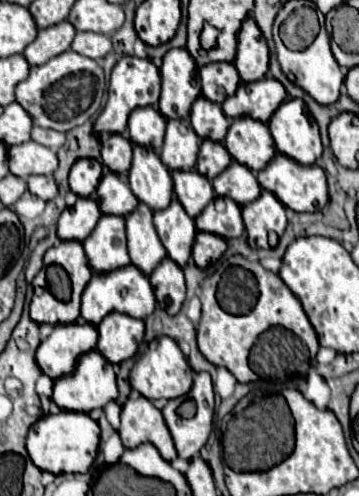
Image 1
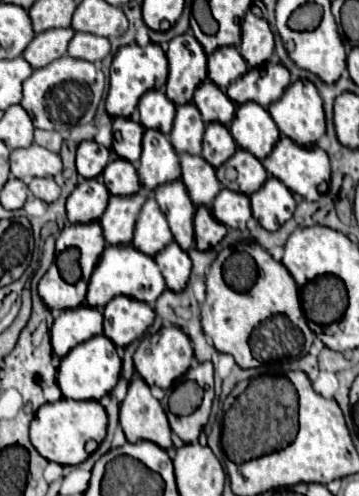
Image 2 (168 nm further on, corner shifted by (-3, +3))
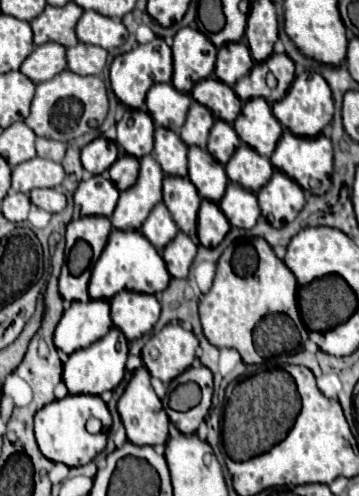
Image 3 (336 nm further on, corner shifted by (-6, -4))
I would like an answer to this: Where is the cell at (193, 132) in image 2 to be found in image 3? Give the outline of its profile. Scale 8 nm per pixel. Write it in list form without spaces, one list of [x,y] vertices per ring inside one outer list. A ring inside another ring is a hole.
[[[192,100],[192,108],[188,110],[188,120],[184,122],[184,128],[180,128],[180,140],[184,140],[186,146],[206,148],[212,124],[214,124],[212,112],[206,106]]]

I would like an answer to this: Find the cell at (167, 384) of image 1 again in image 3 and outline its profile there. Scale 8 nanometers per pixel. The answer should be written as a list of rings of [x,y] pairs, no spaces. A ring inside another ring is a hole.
[[[172,322],[146,342],[142,348],[142,360],[152,378],[170,382],[194,362],[196,350],[198,340],[194,334]]]

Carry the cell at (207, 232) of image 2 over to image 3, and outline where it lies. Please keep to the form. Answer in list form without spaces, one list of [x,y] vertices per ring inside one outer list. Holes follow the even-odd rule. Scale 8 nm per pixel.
[[[208,200],[202,202],[198,212],[198,240],[206,248],[216,248],[224,236],[228,234],[230,224],[226,216],[220,212],[218,204],[212,204]]]

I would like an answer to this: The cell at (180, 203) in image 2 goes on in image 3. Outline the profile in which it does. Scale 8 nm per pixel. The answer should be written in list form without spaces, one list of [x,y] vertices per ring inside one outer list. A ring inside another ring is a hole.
[[[164,176],[162,194],[164,194],[164,204],[168,206],[178,228],[182,232],[188,232],[188,236],[196,238],[198,208],[200,208],[202,200],[200,200],[194,184],[188,178]]]

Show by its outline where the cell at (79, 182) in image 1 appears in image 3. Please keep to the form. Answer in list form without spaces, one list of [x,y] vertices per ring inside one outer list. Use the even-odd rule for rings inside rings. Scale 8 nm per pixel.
[[[102,136],[94,138],[88,146],[82,148],[82,166],[90,174],[104,174],[118,158],[116,142],[110,142]]]

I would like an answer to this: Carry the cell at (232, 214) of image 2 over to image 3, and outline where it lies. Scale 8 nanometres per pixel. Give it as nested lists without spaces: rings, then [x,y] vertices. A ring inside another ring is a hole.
[[[228,184],[226,194],[218,206],[228,218],[228,222],[236,228],[252,228],[260,216],[256,196],[238,184]]]

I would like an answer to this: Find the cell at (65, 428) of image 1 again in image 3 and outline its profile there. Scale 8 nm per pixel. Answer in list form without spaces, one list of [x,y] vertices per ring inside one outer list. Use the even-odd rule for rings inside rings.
[[[78,394],[78,396],[66,396],[62,400],[54,400],[46,404],[42,410],[36,412],[34,418],[34,432],[36,432],[36,442],[40,452],[52,460],[52,462],[62,462],[70,468],[74,466],[84,466],[88,464],[96,454],[100,454],[106,446],[108,438],[108,428],[110,428],[110,412],[100,396],[88,396],[88,394]],[[88,418],[98,418],[102,420],[102,432],[100,434],[90,434],[86,430]]]

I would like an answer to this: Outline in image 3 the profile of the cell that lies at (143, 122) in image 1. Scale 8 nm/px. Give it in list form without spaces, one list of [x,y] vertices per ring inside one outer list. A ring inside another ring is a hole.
[[[154,84],[148,90],[146,106],[154,124],[178,132],[186,120],[190,94],[178,92],[172,84]]]

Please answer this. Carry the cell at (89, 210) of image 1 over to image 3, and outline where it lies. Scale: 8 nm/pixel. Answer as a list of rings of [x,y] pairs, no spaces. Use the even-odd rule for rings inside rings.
[[[102,174],[82,182],[74,194],[80,216],[110,216],[118,202],[118,188]]]

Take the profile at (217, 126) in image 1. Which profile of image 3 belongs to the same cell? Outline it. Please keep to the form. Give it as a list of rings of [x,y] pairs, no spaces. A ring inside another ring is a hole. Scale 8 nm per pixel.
[[[212,76],[194,86],[192,98],[206,106],[216,120],[228,120],[230,124],[236,120],[242,108],[242,100],[234,94],[234,90]]]

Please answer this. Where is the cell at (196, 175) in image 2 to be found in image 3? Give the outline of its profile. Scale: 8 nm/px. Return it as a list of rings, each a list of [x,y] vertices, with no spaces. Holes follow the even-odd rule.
[[[196,146],[188,148],[188,178],[196,186],[200,198],[210,202],[220,202],[228,186],[224,166],[206,150],[200,150]]]

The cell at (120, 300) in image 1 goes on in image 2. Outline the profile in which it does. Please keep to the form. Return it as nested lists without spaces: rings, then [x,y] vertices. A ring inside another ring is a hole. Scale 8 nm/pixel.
[[[107,245],[91,273],[87,303],[97,309],[103,309],[117,295],[127,295],[145,303],[155,303],[155,299],[165,291],[165,287],[165,279],[153,257],[141,253],[133,245]]]

